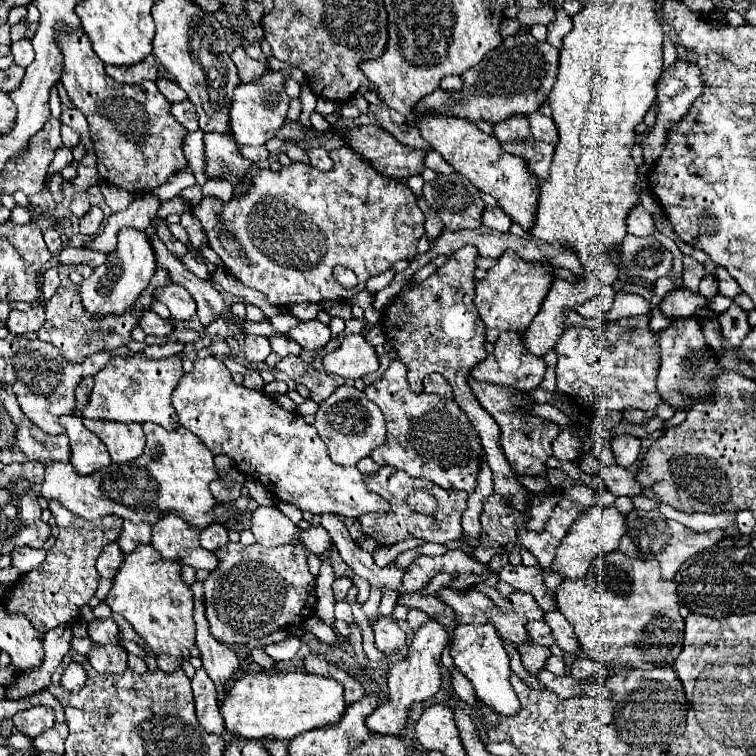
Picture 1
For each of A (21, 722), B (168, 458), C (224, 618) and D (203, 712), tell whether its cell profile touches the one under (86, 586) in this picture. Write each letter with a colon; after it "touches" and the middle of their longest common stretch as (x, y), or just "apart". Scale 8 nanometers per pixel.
A: apart
B: touches (83, 517)
C: apart
D: apart

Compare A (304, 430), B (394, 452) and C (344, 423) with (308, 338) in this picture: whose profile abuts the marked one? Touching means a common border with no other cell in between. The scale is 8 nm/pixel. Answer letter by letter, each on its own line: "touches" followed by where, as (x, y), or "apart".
A: apart
B: apart
C: apart

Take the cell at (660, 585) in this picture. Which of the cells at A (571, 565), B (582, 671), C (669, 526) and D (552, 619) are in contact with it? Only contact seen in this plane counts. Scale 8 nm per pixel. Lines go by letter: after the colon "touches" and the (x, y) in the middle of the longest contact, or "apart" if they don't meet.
A: touches (589, 566)
B: touches (596, 661)
C: touches (646, 559)
D: touches (572, 627)

